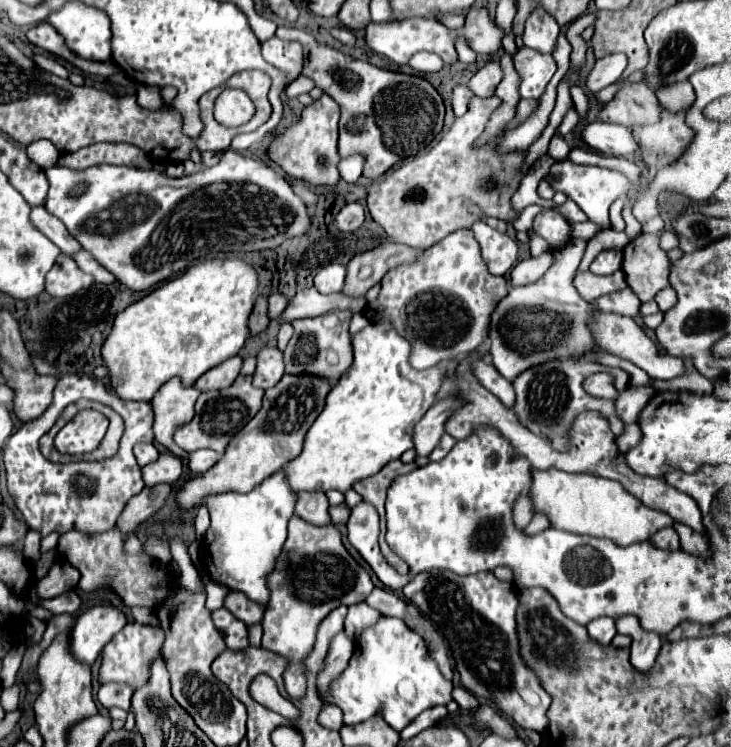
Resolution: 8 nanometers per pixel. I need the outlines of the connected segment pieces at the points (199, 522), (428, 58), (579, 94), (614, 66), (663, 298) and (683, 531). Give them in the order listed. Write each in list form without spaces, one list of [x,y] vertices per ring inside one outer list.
[[[202,505],[202,507],[198,509],[198,513],[196,513],[196,539],[198,539],[198,541],[204,537],[204,533],[206,533],[208,525],[210,525],[208,509]]]
[[[416,53],[410,59],[410,67],[414,71],[420,71],[420,73],[434,73],[434,71],[440,71],[444,67],[444,61],[432,53]]]
[[[570,87],[570,93],[572,93],[572,101],[574,101],[574,105],[576,105],[576,109],[578,109],[578,113],[580,115],[584,115],[584,111],[588,109],[588,99],[586,99],[586,95],[584,95],[584,91],[580,89],[580,87]]]
[[[614,53],[614,55],[608,55],[604,59],[598,59],[594,69],[586,77],[588,91],[598,93],[600,89],[616,83],[624,69],[626,69],[626,57],[622,53]]]
[[[666,287],[666,289],[662,289],[662,291],[654,297],[654,301],[658,303],[660,311],[662,311],[662,313],[666,313],[670,307],[674,307],[674,305],[676,305],[676,291],[674,291],[672,287]]]
[[[674,523],[674,531],[680,537],[682,549],[686,549],[688,553],[694,553],[694,555],[708,555],[708,541],[702,533],[698,533],[686,525],[680,525],[680,523]]]

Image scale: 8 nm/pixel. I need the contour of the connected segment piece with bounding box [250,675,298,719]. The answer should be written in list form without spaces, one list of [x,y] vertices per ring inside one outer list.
[[[258,675],[254,679],[254,683],[250,685],[250,695],[264,707],[280,713],[282,717],[288,717],[288,719],[296,719],[298,717],[298,709],[288,701],[284,699],[278,689],[276,689],[276,683],[268,677],[268,675]]]

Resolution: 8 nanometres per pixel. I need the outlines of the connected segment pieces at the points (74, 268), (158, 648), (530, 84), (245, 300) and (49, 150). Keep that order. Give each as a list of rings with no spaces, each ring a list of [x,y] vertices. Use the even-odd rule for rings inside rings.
[[[58,255],[58,261],[46,275],[46,291],[52,297],[70,297],[80,289],[92,287],[94,277],[84,273],[68,255]]]
[[[128,623],[104,649],[102,649],[102,665],[100,665],[100,683],[124,683],[134,691],[146,685],[150,679],[152,663],[162,655],[164,631],[160,627]]]
[[[528,47],[518,49],[518,53],[514,55],[514,67],[522,77],[520,95],[534,101],[542,97],[548,81],[556,73],[556,61],[550,53],[538,53]]]
[[[212,259],[190,267],[178,279],[160,285],[144,299],[126,307],[116,315],[110,335],[102,345],[102,359],[108,369],[112,393],[124,401],[150,401],[168,379],[180,377],[184,387],[192,387],[202,373],[238,355],[248,337],[246,319],[256,301],[256,287],[258,277],[248,263],[240,259]]]
[[[34,141],[32,145],[26,147],[26,155],[32,163],[36,163],[40,169],[48,169],[58,163],[60,153],[58,149],[52,147],[50,141]]]

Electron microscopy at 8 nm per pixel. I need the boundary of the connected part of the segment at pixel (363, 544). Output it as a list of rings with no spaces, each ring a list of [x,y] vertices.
[[[360,501],[348,519],[348,541],[354,549],[380,549],[378,547],[378,515],[372,505]]]

